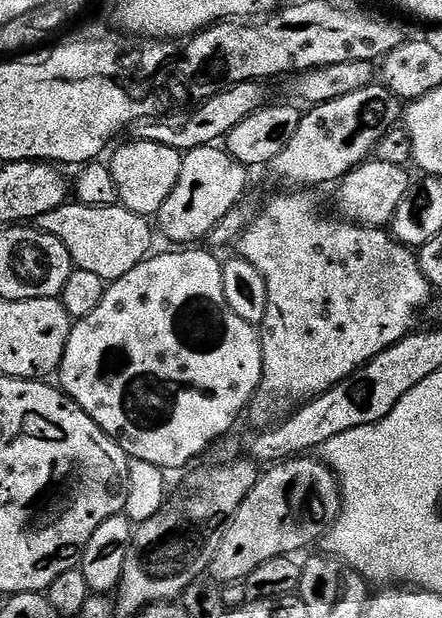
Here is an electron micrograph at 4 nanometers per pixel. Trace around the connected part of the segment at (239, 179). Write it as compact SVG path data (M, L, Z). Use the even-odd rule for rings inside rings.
M213 145L199 147L193 151L183 152L182 173L178 177L178 185L174 185L174 193L166 197L166 205L162 205L158 216L160 231L172 242L172 245L196 245L199 239L203 240L234 209L237 203L245 198L244 190L248 187L249 168L240 164L232 155L229 155L223 146Z

